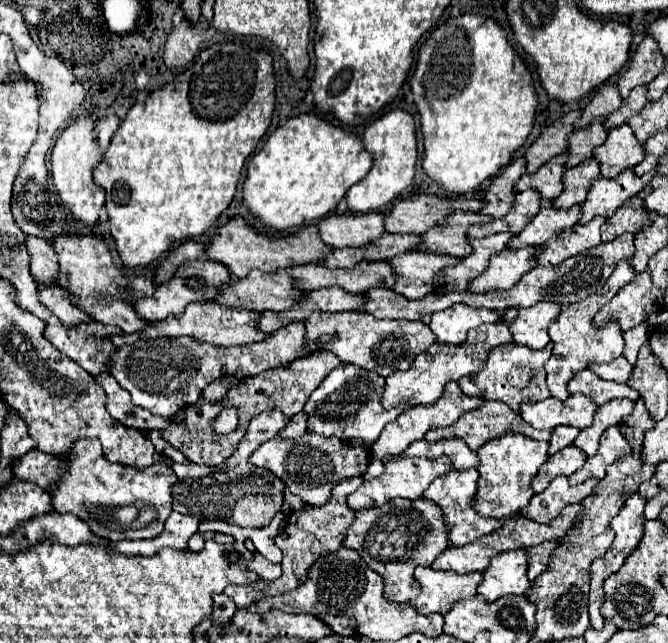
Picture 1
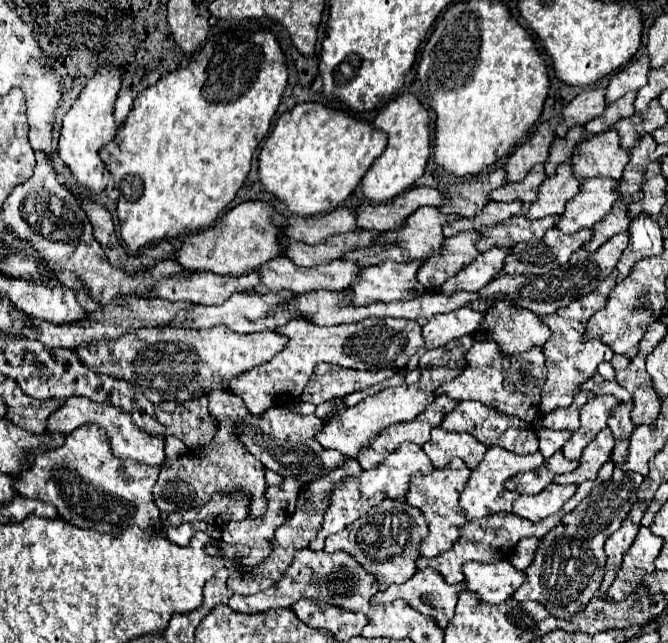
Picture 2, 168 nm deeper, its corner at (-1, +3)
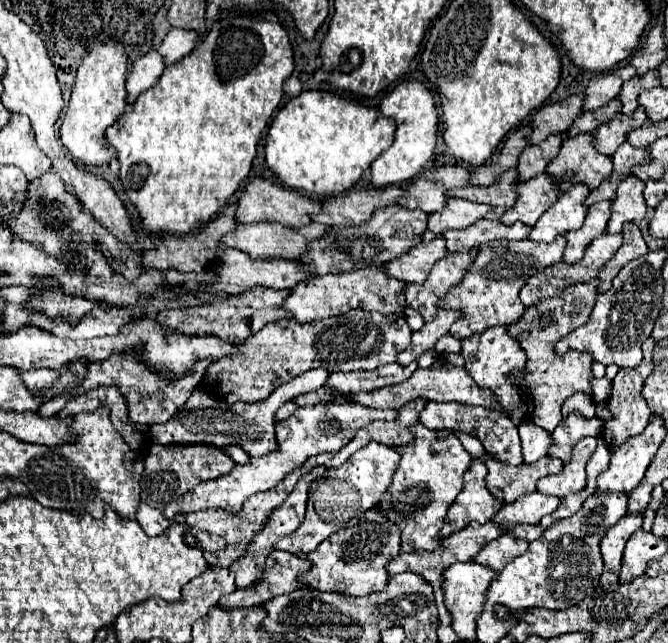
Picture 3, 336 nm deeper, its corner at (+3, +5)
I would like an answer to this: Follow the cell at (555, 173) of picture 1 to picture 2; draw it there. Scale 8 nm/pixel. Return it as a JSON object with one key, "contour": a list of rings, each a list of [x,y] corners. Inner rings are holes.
{"contour":[[[538,163],[532,167],[532,171],[526,175],[524,181],[520,183],[508,183],[504,187],[498,187],[490,193],[492,201],[512,201],[512,199],[520,199],[524,203],[534,203],[538,199],[538,189],[544,183],[546,173],[544,173],[544,165]]]}

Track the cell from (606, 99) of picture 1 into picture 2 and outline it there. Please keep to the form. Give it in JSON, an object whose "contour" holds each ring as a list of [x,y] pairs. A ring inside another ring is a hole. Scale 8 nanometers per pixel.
{"contour":[[[600,87],[600,89],[592,89],[592,91],[586,91],[586,93],[580,93],[562,111],[564,121],[558,125],[556,135],[564,137],[568,129],[572,129],[576,125],[586,125],[594,117],[602,115],[606,111],[606,107],[608,107],[608,103],[606,103],[606,89]]]}

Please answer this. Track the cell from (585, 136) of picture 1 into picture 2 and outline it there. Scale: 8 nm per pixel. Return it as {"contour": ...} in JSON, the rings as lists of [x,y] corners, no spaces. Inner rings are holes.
{"contour":[[[580,125],[580,127],[570,129],[566,137],[556,137],[556,139],[552,141],[550,155],[548,155],[546,163],[544,163],[544,169],[546,169],[546,175],[548,175],[548,177],[556,173],[556,167],[558,167],[560,163],[564,163],[564,161],[568,163],[568,161],[572,159],[572,153],[574,153],[576,145],[578,145],[580,141],[584,141],[584,133],[586,133],[586,129]]]}

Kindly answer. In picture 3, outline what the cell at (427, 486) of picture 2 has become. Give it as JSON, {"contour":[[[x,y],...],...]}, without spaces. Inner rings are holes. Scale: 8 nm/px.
{"contour":[[[414,423],[408,429],[414,435],[414,441],[410,441],[408,445],[394,447],[400,453],[400,463],[394,471],[390,487],[378,501],[378,509],[386,519],[398,525],[402,535],[402,551],[432,551],[440,545],[438,531],[444,525],[448,507],[464,487],[462,475],[470,469],[472,457],[460,445],[454,433],[444,439],[438,439],[438,433],[426,429],[422,423]]]}

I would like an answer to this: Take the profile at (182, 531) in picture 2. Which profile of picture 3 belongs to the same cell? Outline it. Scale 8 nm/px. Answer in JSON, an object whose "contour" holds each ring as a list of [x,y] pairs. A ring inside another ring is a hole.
{"contour":[[[140,503],[134,519],[140,523],[140,527],[146,531],[146,535],[158,535],[164,533],[164,529],[170,525],[170,521],[162,515],[162,511],[150,507],[148,503]]]}

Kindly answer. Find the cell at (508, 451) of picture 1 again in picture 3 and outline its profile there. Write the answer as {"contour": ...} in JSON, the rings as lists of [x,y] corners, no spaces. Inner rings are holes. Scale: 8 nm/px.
{"contour":[[[474,459],[472,467],[464,475],[464,489],[458,493],[458,497],[454,499],[454,503],[446,513],[446,521],[440,531],[442,539],[464,529],[472,521],[478,521],[478,523],[490,521],[504,505],[502,501],[496,501],[490,495],[490,491],[486,489],[484,477],[486,477],[484,461]]]}

